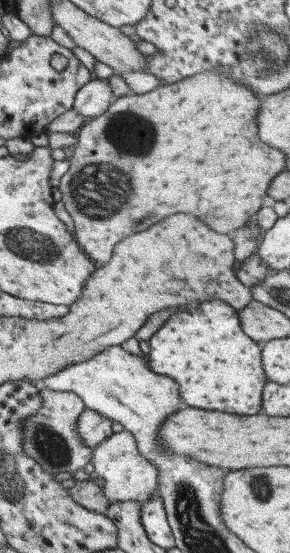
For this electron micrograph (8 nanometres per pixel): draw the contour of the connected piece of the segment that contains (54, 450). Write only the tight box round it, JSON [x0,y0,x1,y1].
[22,386,92,472]

